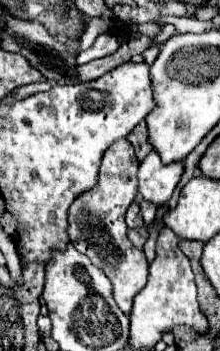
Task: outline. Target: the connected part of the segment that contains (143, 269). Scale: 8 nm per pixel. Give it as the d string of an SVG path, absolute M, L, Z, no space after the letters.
M117 141L107 149L101 161L99 181L93 189L79 195L69 209L69 237L77 251L85 253L93 265L97 265L107 277L113 281L113 295L119 309L129 315L131 301L139 287L147 281L147 259L143 249L137 249L127 237L125 211L127 205L137 197L137 167L135 153L131 153L131 145L127 141Z

